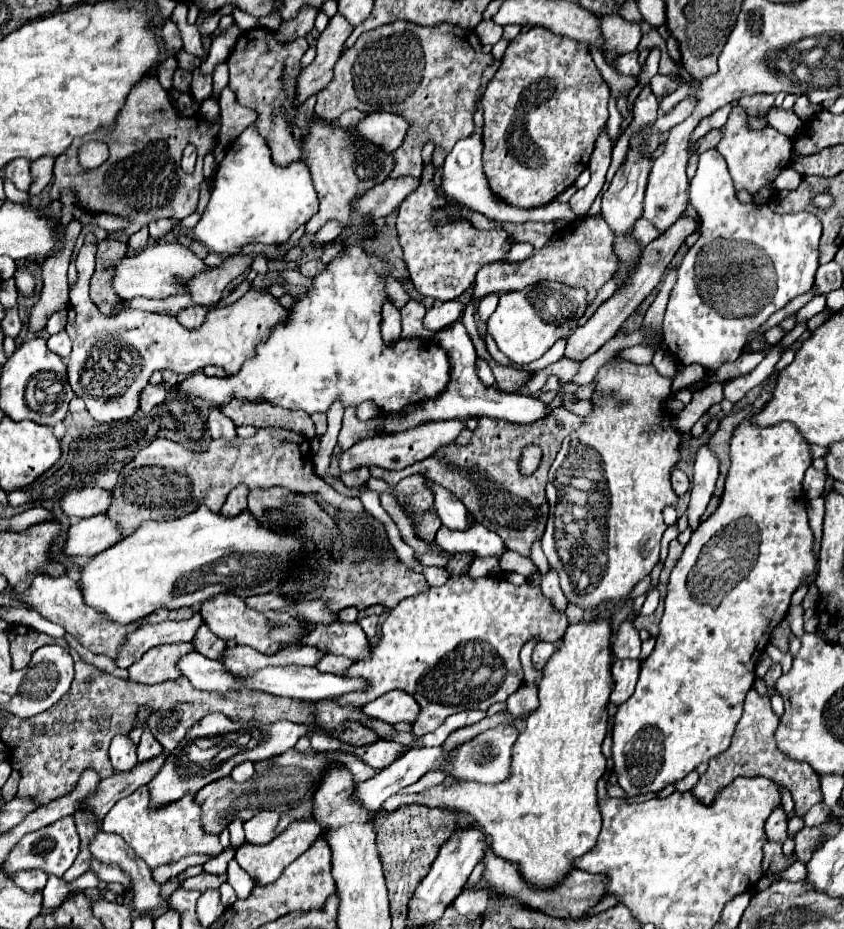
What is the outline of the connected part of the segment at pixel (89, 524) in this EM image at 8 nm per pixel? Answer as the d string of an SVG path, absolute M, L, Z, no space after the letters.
M98 514L76 520L68 528L62 552L66 556L96 556L118 540L122 540L118 526L106 514Z

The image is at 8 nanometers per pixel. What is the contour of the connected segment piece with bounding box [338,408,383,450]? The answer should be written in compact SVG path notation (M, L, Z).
M346 408L344 410L344 420L342 420L342 430L338 436L338 446L342 450L348 450L356 442L364 438L372 438L379 434L382 429L382 423L376 418L366 422L360 422L356 418L356 408Z

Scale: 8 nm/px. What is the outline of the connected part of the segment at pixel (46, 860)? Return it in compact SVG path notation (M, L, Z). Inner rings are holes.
M66 816L66 818L60 818L58 822L42 828L42 830L36 830L36 832L30 832L26 834L14 848L12 852L8 854L8 858L4 860L2 864L2 872L12 878L16 872L20 870L34 870L34 868L40 868L48 874L54 874L54 876L62 876L76 860L80 852L80 838L78 838L78 832L76 832L76 826L74 826L74 818L72 816Z

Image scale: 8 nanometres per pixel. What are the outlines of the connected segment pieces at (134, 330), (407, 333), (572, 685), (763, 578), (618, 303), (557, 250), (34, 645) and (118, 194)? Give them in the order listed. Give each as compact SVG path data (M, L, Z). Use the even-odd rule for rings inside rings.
M96 242L82 244L76 256L78 278L70 286L66 322L66 332L74 346L66 362L66 374L72 390L86 402L86 410L98 422L128 420L138 410L138 396L152 372L172 370L176 374L192 374L212 364L222 366L228 376L236 374L244 360L254 356L254 346L266 340L272 326L288 314L268 292L248 290L238 302L210 310L198 330L186 330L170 314L124 310L118 316L104 316L88 296L88 284L96 268L96 246Z
M410 300L402 310L402 320L404 320L404 332L402 332L402 338L430 338L432 334L422 326L422 318L426 314L426 308L424 304L416 302L416 300Z
M582 620L582 622L576 622L576 624L570 624L568 630L564 632L562 636L562 644L556 648L556 652L550 656L550 662L546 662L544 670L542 670L542 680L538 682L538 698L540 698L540 704L538 708L526 718L526 724L524 724L524 730L520 732L514 748L512 748L512 776L510 780L502 782L502 784L496 784L496 786L488 786L488 784L478 784L478 782L454 782L452 786L436 786L436 788L430 788L428 792L424 794L395 794L388 798L380 807L380 810L374 814L378 816L380 812L386 814L386 812L394 812L398 810L400 806L404 804L424 804L424 806L432 806L432 808L448 808L448 810L458 810L458 812L466 812L470 814L476 824L490 836L492 840L492 850L494 854L514 862L520 866L520 872L524 876L526 882L530 882L532 886L536 888L552 888L558 880L562 880L570 870L572 870L572 862L586 854L586 850L592 850L594 844L596 844L596 838L600 834L600 810L598 810L598 798L596 798L596 782L602 778L604 770L606 770L606 758L602 754L602 742L606 738L606 728L608 728L608 702L610 702L610 690L614 688L614 680L612 680L612 624L610 620Z
M776 378L762 388L762 394L754 400L750 414L732 432L730 470L720 506L698 526L672 570L656 648L642 662L636 692L630 700L618 706L612 734L612 758L624 798L656 794L730 746L736 724L742 716L746 692L756 680L756 662L770 644L772 630L784 620L790 598L802 578L814 582L814 536L808 526L806 496L802 494L804 472L812 464L810 446L792 424L758 428L750 422L750 418L772 398L774 386Z
M682 216L682 218L680 218L674 226L670 226L658 240L650 242L650 244L642 250L640 264L638 264L638 268L632 272L632 278L626 282L626 286L618 288L616 294L614 294L610 300L606 300L606 302L594 312L594 316L592 316L584 326L580 326L580 328L574 330L574 334L572 334L572 336L568 338L568 342L566 342L566 352L564 352L564 356L570 358L570 360L574 360L574 362L582 362L582 360L586 360L588 356L592 356L596 350L600 350L610 338L614 338L614 334L618 332L618 328L622 326L622 322L638 308L638 304L640 304L640 302L654 290L654 286L660 282L660 278L662 278L662 274L666 272L666 268L668 268L670 260L674 258L676 250L684 244L686 236L690 236L690 234L696 230L696 226L698 226L696 220L692 220L692 218L688 218L688 216Z
M588 216L586 220L582 218L578 222L570 222L542 250L532 252L532 256L526 258L524 262L518 264L498 262L484 266L474 282L474 298L482 298L492 292L522 290L544 280L558 280L568 286L584 286L588 290L588 298L592 300L598 288L604 282L608 282L616 272L618 258L612 250L612 244L614 244L614 234L602 216ZM562 232L566 232L566 236L562 236Z
M10 626L8 640L10 640L10 656L12 656L12 662L14 662L14 670L26 668L32 652L38 650L40 646L44 646L44 644L68 646L64 642L64 638L52 638L48 634L32 630L28 626Z
M138 82L134 90L126 96L122 106L122 114L116 118L114 130L98 130L98 134L86 134L88 140L96 136L110 146L110 158L94 170L86 170L78 164L78 148L84 144L84 138L76 138L70 144L66 154L56 158L54 166L54 182L50 196L60 198L62 188L74 188L78 194L78 206L88 212L106 212L122 218L130 218L132 224L122 232L112 232L108 238L118 238L126 242L134 232L156 218L172 218L184 220L192 212L196 212L200 184L204 180L202 160L208 152L216 148L220 132L220 120L212 124L200 118L180 118L176 108L170 104L166 90L158 82ZM194 144L198 150L198 162L194 174L186 174L180 168L182 150ZM78 180L78 182L74 182Z

